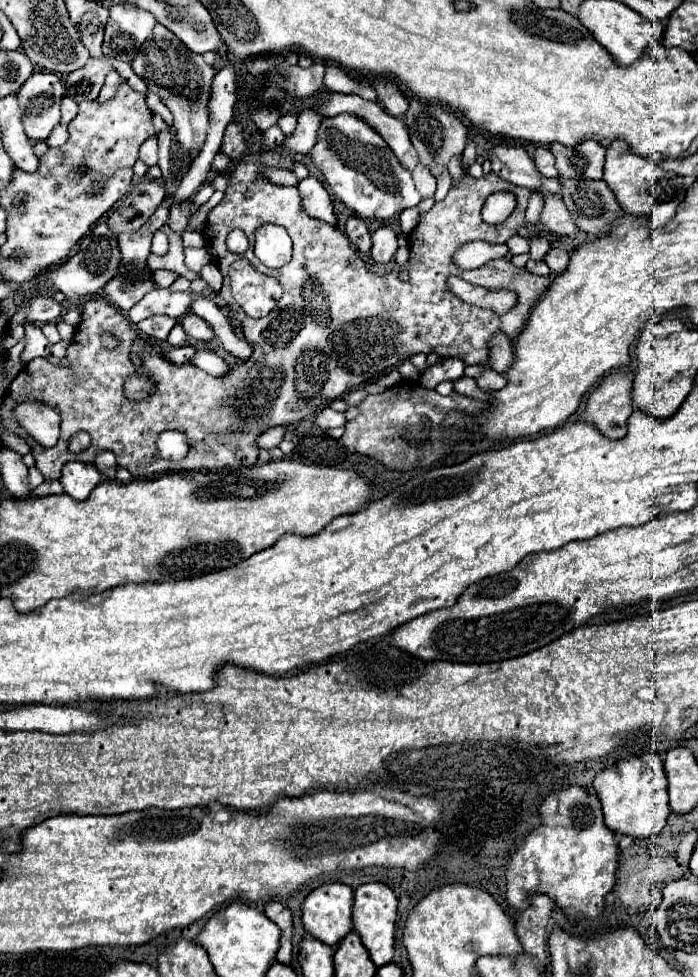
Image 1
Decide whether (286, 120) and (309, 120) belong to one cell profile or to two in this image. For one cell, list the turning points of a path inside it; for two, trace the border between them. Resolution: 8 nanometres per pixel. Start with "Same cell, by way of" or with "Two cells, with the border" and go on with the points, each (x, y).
Two cells, with the border (286, 138), (291, 136), (291, 134), (293, 134), (293, 132), (295, 131), (295, 128), (297, 127), (299, 119), (297, 114)

